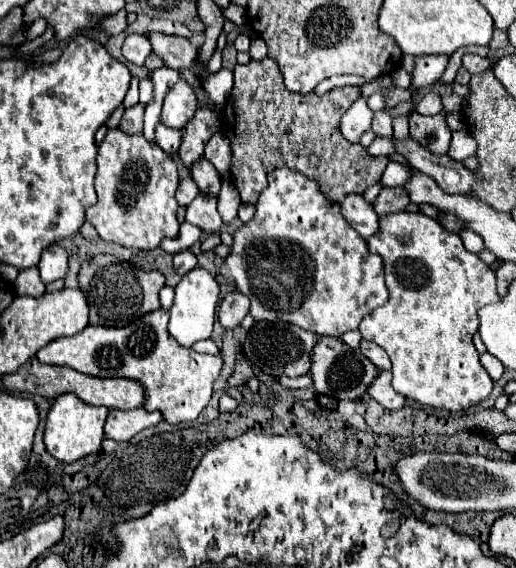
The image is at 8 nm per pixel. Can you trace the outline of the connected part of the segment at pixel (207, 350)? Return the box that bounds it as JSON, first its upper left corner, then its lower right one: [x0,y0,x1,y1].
[191,340,219,354]

